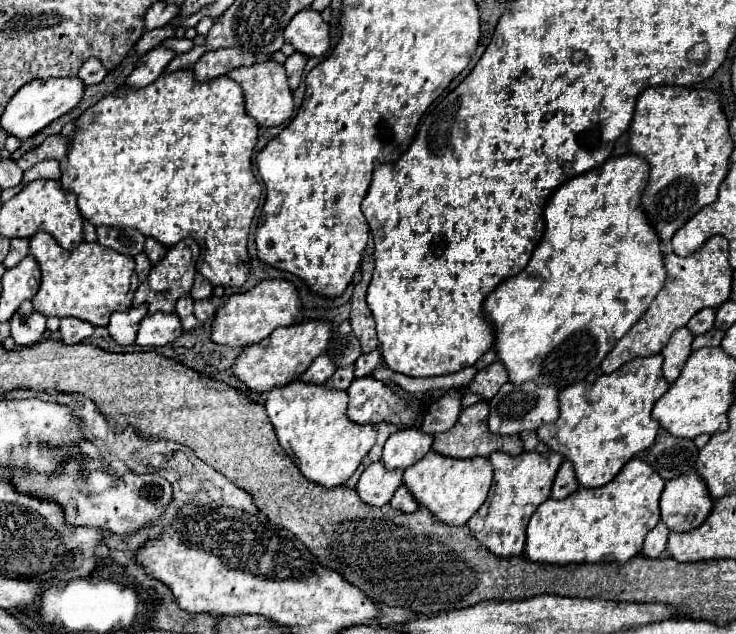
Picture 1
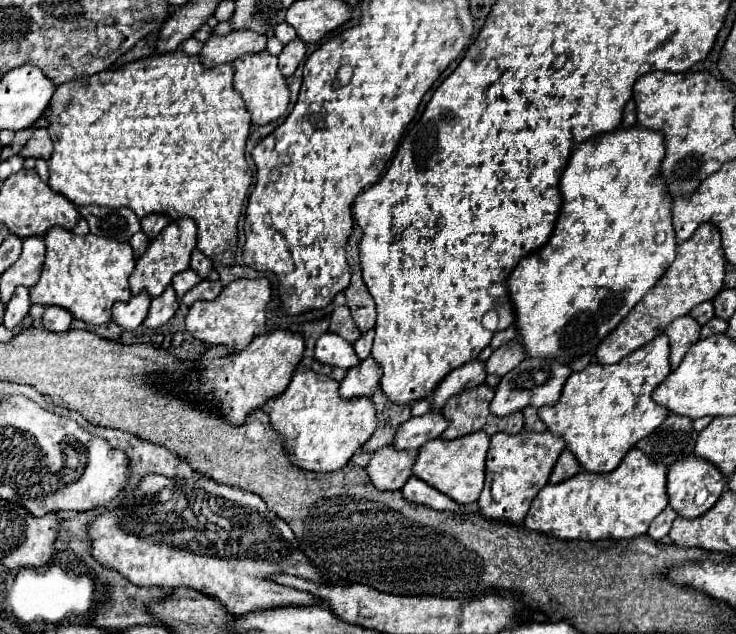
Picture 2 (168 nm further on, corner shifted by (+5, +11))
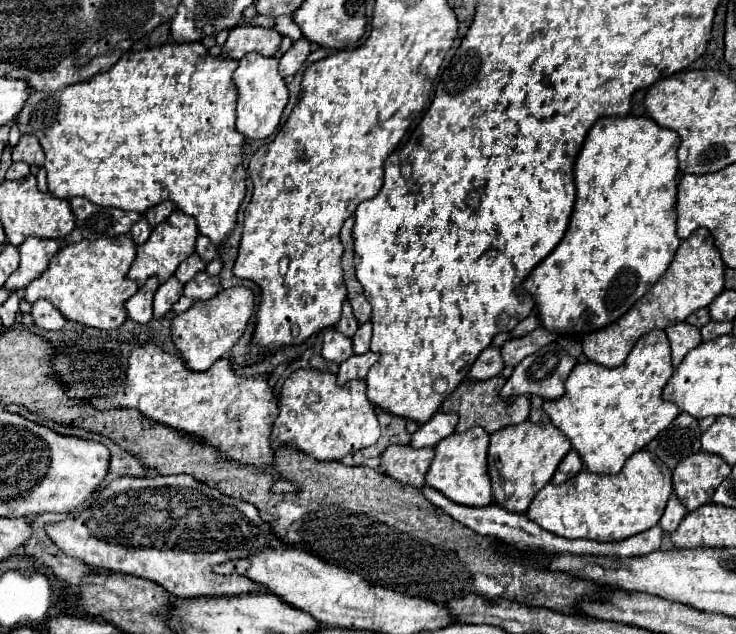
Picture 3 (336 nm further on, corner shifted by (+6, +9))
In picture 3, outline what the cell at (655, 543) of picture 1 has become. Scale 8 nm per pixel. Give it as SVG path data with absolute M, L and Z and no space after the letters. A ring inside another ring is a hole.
M672 494L670 500L668 500L668 504L666 504L666 510L664 510L664 514L662 514L662 518L660 518L658 524L662 526L662 530L664 530L666 534L672 534L672 532L678 528L680 520L684 518L684 514L686 514L686 508L680 506L678 498Z

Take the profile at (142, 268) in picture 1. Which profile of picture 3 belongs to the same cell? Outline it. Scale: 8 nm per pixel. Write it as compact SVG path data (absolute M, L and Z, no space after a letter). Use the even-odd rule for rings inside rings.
M142 218L134 228L132 228L132 232L130 232L130 236L132 236L132 240L134 240L134 244L136 246L142 246L146 240L148 240L148 236L150 236L150 226L148 226L148 222Z

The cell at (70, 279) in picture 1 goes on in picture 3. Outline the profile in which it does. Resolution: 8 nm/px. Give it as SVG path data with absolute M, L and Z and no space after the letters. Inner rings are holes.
M130 234L116 238L98 238L94 242L82 240L78 244L62 244L56 258L48 264L48 270L34 280L24 298L34 304L36 300L50 300L66 320L110 330L118 328L126 320L124 302L136 294L138 284L126 280L126 272L136 256L136 246Z

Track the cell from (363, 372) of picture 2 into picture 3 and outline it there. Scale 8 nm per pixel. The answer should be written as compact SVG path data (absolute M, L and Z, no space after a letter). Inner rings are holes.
M366 352L362 356L356 356L356 360L358 360L358 380L366 380L366 374L374 366L374 362L378 360L378 354Z

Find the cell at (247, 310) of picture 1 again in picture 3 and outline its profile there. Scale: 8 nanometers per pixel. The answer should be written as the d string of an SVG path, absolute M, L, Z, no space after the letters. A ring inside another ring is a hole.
M234 286L220 290L214 298L206 302L194 302L186 312L178 314L172 322L172 340L180 350L184 362L192 370L208 370L216 360L232 350L232 346L242 338L250 318L254 314L254 292L246 286Z

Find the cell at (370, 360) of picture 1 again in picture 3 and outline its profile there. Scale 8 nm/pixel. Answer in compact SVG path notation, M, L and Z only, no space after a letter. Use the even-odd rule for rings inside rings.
M366 322L358 328L358 332L354 334L352 342L354 342L354 354L364 354L370 350L370 336L372 336L372 324Z

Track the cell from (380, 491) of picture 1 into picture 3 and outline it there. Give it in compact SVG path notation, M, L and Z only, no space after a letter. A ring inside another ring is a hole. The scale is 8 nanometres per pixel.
M388 446L380 460L380 468L390 478L404 482L404 486L420 488L424 486L424 474L432 460L432 448L414 450L410 446Z

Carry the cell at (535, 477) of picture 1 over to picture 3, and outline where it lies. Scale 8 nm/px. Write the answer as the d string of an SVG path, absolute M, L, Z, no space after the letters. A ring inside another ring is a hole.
M524 422L520 426L506 426L490 436L490 450L488 450L488 462L498 472L502 490L506 498L494 498L498 506L504 510L512 510L516 514L522 514L528 510L530 500L536 496L540 488L544 488L560 460L568 454L570 442L568 438L554 426L554 424L532 424Z

